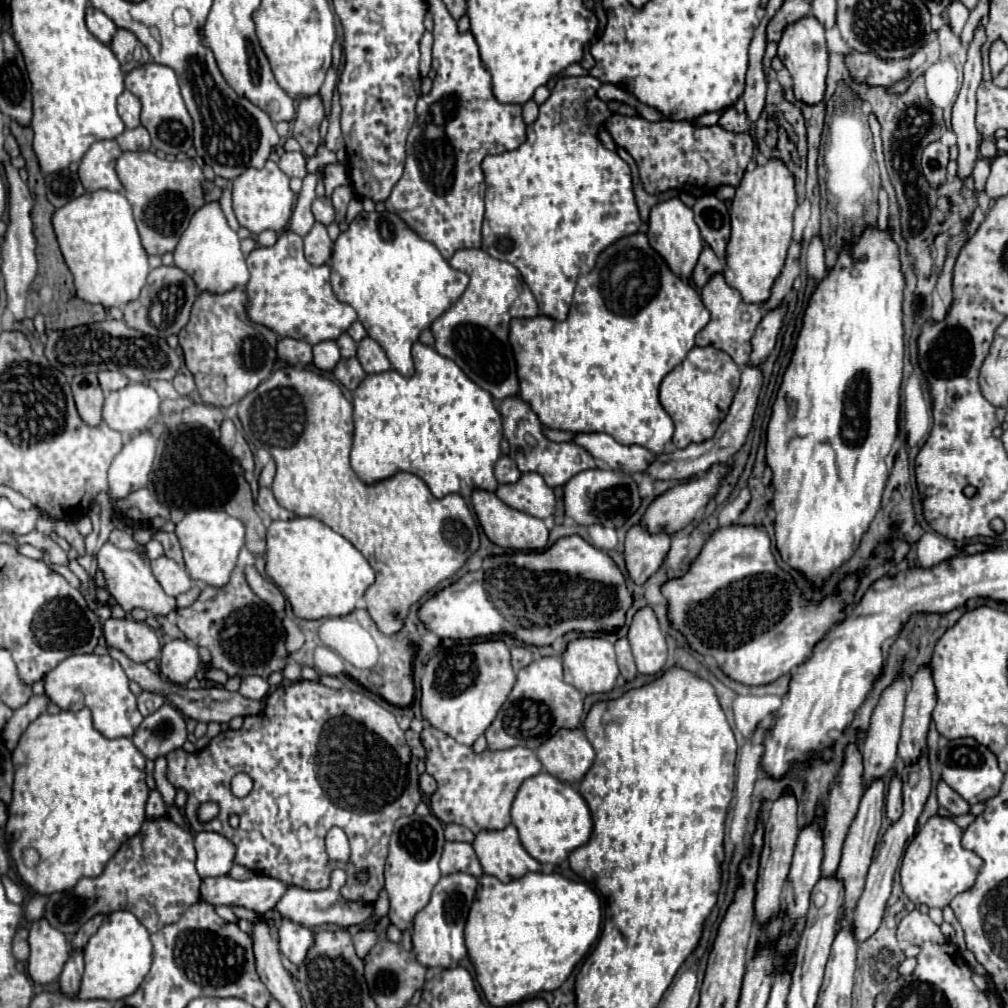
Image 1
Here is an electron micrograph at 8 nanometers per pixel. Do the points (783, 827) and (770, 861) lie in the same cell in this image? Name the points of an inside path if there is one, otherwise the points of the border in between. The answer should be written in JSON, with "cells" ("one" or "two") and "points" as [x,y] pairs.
{"cells":"one","points":[[771,863]]}

